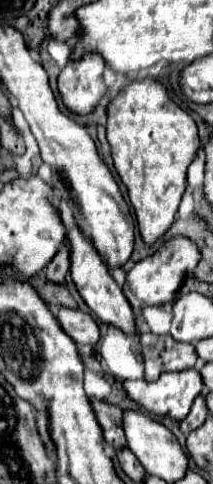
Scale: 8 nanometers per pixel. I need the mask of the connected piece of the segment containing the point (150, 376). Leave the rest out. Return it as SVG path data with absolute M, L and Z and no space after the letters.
M140 335L140 351L144 357L146 381L156 381L164 371L184 371L196 365L194 345L176 343L170 335Z

